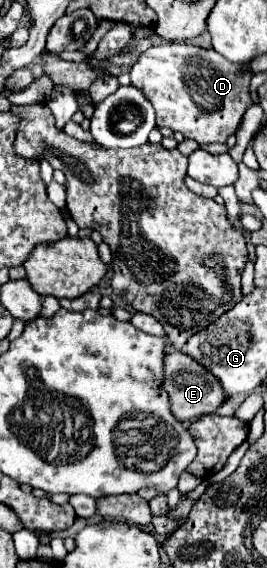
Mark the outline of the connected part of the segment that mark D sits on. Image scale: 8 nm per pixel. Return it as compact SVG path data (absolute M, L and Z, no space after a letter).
M170 43L150 47L134 63L130 77L136 87L142 87L152 99L156 111L156 125L170 127L198 145L224 143L236 133L244 111L250 107L248 73L240 73L242 65L230 63L214 49L200 49L186 43Z

